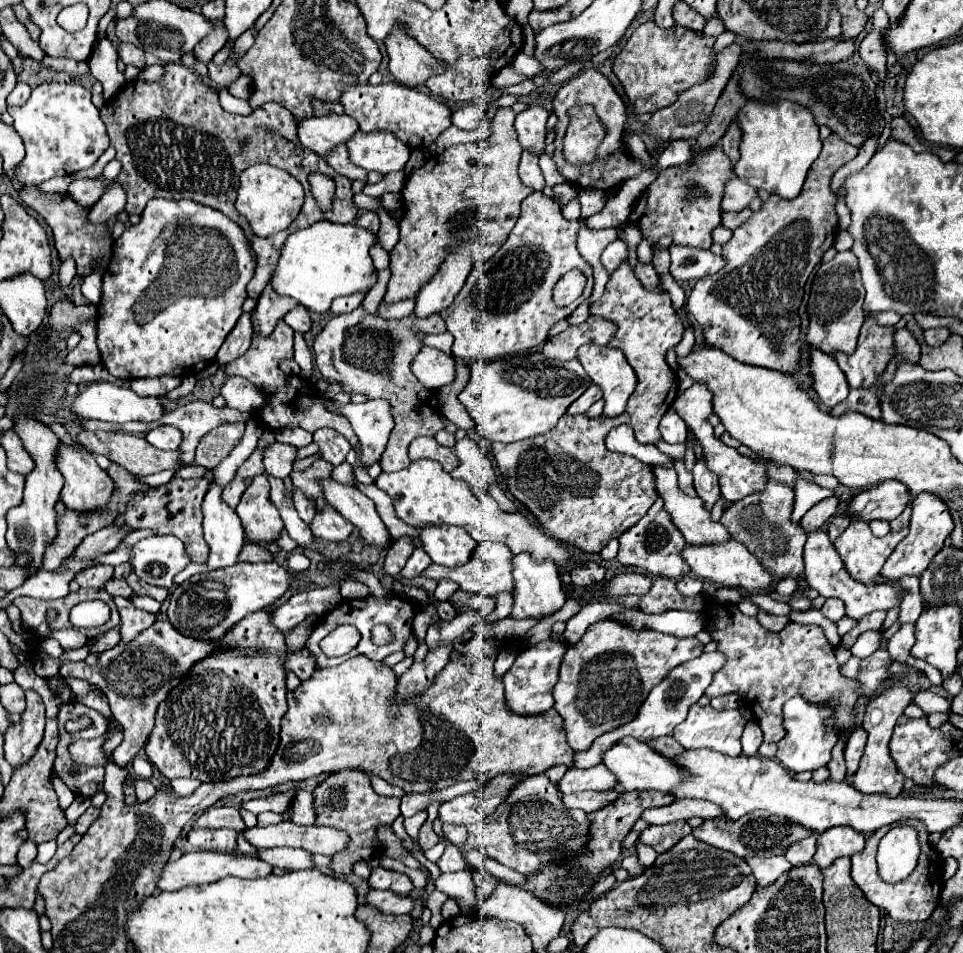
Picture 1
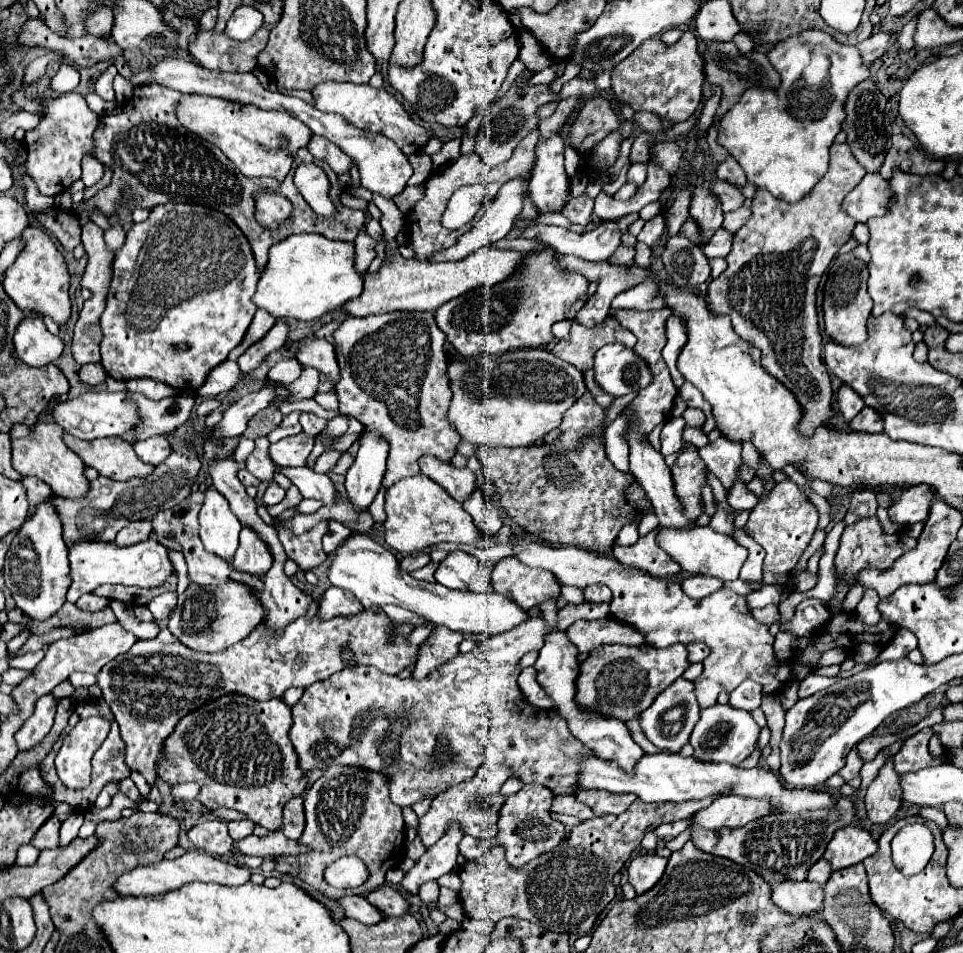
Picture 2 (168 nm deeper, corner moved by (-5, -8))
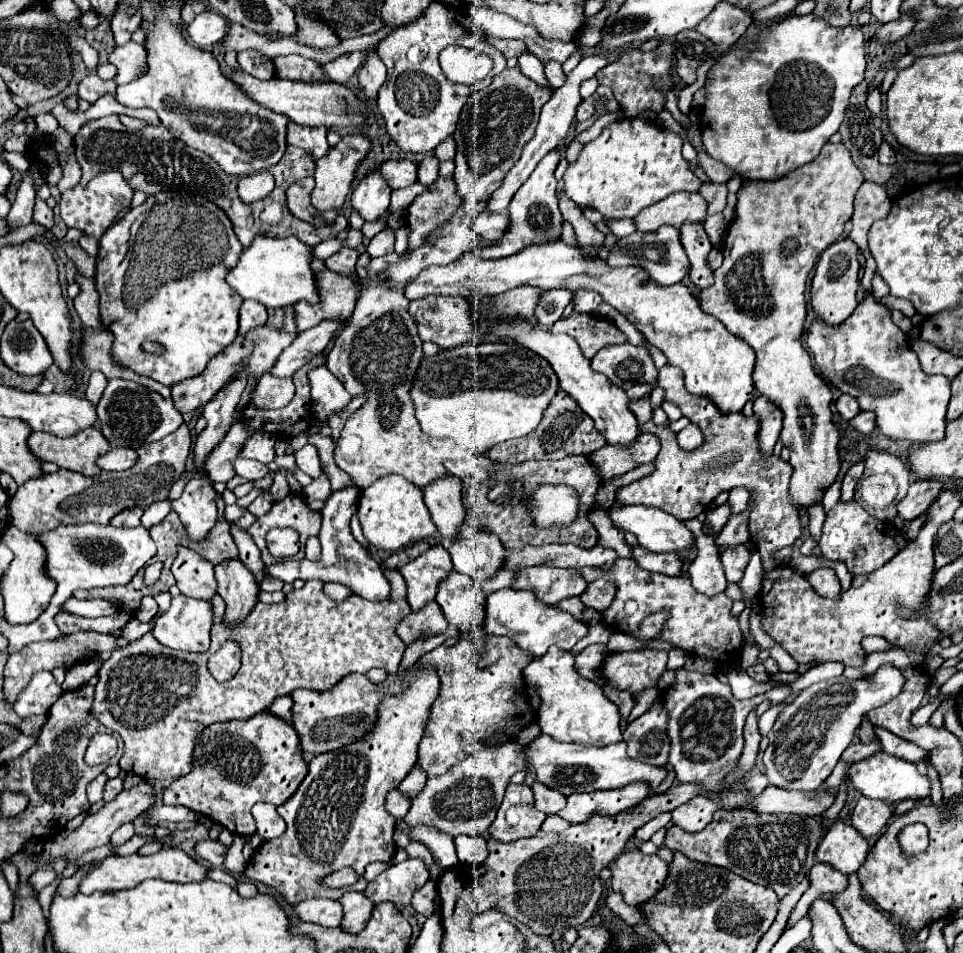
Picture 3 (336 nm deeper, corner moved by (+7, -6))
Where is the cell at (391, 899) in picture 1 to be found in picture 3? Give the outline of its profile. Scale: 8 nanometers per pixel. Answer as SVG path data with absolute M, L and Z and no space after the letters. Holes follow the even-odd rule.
M307 899L307 901L301 901L295 907L295 911L303 921L319 923L325 927L339 927L341 915L343 915L341 903L333 899Z

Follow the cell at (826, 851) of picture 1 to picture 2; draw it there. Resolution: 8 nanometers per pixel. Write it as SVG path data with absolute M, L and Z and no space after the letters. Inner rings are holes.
M847 825L843 829L837 829L833 839L829 841L825 859L833 865L833 871L839 871L875 855L877 849L877 841L869 831L857 825Z

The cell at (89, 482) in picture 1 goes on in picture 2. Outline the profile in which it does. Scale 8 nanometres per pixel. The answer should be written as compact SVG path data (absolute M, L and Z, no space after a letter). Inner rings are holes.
M41 417L31 427L27 437L21 437L21 439L11 437L11 463L13 463L13 469L17 473L21 473L23 477L27 477L27 475L39 477L59 497L75 499L75 497L85 495L85 489L89 489L89 481L83 475L83 467L85 467L83 461L61 441L61 437L63 437L63 429L59 425L55 425L53 419Z

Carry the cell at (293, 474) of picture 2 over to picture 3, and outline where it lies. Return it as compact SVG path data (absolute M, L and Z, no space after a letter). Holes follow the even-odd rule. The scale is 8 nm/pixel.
M237 459L235 471L237 471L237 475L241 475L245 479L263 479L267 475L275 475L275 471L271 471L269 465L257 463L253 459Z

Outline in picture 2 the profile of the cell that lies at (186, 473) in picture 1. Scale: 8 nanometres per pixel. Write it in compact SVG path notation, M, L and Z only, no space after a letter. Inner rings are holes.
M167 437L171 445L171 455L153 469L147 477L135 477L131 481L113 481L109 477L97 477L89 483L89 491L81 499L65 499L53 495L49 485L43 481L37 481L37 477L23 477L23 487L27 489L27 501L29 501L29 513L33 515L37 505L43 501L53 503L53 507L59 513L61 525L63 525L63 541L69 545L69 541L113 541L115 535L129 523L139 519L153 519L155 513L171 509L181 503L181 499L189 497L191 485L181 485L181 481L188 477L195 479L202 466L198 454L193 449L193 443L189 443L183 437Z

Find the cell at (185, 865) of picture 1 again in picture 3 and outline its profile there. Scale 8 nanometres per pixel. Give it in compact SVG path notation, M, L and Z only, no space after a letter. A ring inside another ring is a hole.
M163 847L159 853L155 855L127 855L127 857L107 857L101 863L97 863L97 867L93 867L93 871L89 871L81 885L79 891L89 895L93 891L119 891L119 889L133 889L139 883L143 883L145 879L163 879L163 881L177 881L177 883L193 883L193 881L205 881L207 879L209 869L203 867L201 863L197 863L193 857L189 857L183 849L177 847Z

